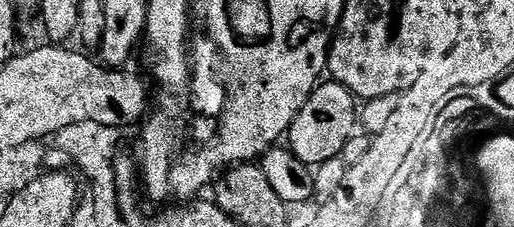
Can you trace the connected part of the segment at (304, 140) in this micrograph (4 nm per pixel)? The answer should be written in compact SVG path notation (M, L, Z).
M323 82L316 87L305 106L301 106L297 118L291 123L289 147L297 158L301 158L301 162L318 166L329 159L342 157L345 142L349 142L349 138L356 132L357 98L344 84Z

